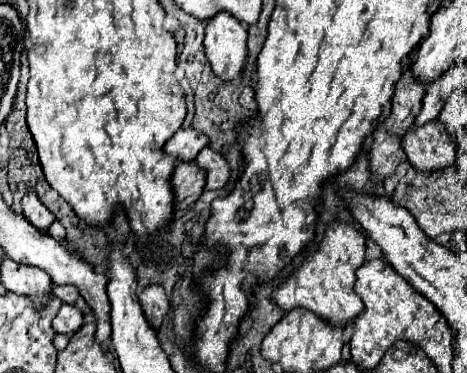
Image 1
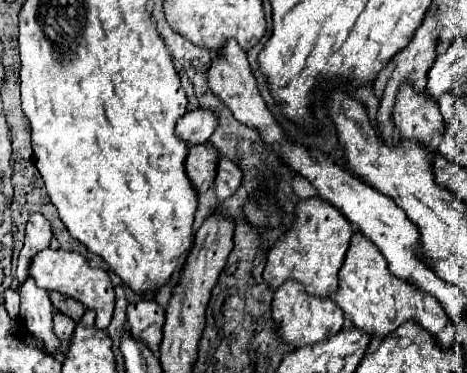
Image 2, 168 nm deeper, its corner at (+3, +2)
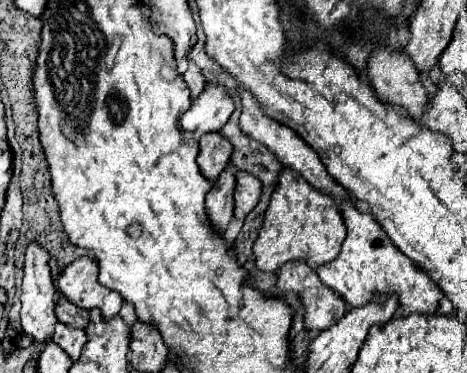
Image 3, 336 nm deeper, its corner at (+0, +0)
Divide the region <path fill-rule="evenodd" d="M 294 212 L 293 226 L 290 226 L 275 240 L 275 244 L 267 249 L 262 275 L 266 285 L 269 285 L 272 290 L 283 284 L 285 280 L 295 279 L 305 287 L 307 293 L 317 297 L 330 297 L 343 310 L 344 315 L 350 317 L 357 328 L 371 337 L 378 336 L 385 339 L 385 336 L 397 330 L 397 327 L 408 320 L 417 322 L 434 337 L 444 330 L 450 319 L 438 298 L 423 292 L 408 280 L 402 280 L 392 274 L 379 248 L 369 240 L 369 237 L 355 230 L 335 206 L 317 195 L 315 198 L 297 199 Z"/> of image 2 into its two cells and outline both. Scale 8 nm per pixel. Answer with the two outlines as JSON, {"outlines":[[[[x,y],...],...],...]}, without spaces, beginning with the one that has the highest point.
{"outlines":[[[[319,195],[315,198],[297,199],[294,212],[293,226],[267,249],[263,279],[272,290],[285,280],[295,279],[305,287],[307,293],[317,297],[329,297],[329,293],[334,292],[338,286],[337,274],[345,260],[355,228],[341,211]]],[[[358,230],[351,236],[349,249],[337,277],[338,286],[334,292],[329,293],[330,299],[343,310],[345,316],[350,317],[357,328],[371,337],[385,339],[385,336],[408,320],[417,322],[424,330],[437,337],[450,320],[437,297],[392,274],[379,248]]]]}

